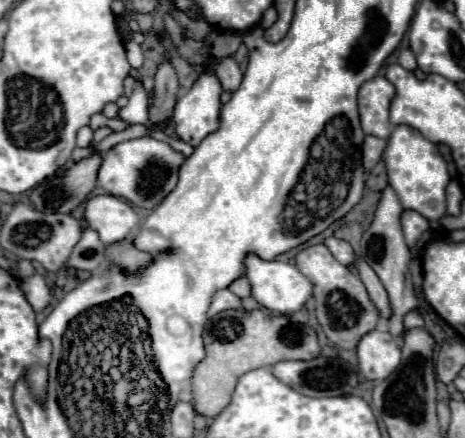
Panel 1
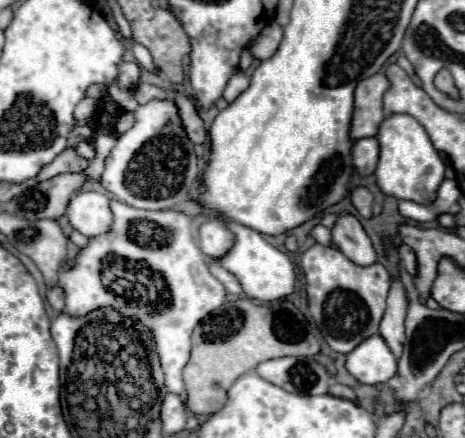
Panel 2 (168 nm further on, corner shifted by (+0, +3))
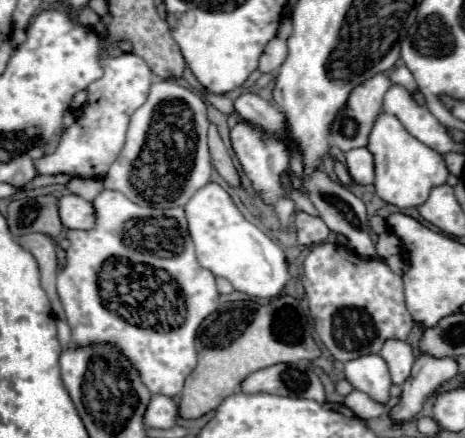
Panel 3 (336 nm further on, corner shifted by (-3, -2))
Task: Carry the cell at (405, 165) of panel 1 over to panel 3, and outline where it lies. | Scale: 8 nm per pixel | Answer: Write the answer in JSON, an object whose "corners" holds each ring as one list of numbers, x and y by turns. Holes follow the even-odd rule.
{"corners":[[381,113,375,119,373,129,369,133,367,147,369,147,369,151,373,151,373,159,375,159,377,195,387,203,397,205,399,209,417,207,417,205,425,203,425,199,429,197,429,191,447,181,449,171,445,167,443,155,439,155,431,147,423,145,415,137,411,137,405,131,405,127,401,125,401,121,389,113]]}

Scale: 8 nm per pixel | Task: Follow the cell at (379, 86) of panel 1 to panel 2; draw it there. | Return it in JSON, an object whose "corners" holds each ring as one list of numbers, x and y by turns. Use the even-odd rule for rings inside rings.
{"corners":[[382,72,358,82,356,98,354,98,356,120,352,118,352,130,350,130,350,136,354,140,378,134,380,124,384,120,382,96,388,88,390,88,390,80]]}

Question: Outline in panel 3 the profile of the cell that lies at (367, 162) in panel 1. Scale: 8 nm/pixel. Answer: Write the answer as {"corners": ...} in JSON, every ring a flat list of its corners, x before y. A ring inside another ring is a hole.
{"corners":[[361,147,361,149,353,149,347,153,347,169,349,175,355,183,359,185,371,185,373,183,373,155,369,153,369,149]]}

